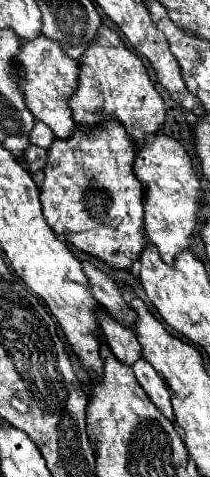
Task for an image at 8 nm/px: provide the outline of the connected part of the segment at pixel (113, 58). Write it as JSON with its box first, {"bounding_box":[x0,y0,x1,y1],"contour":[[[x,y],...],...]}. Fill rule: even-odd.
{"bounding_box":[70,24,166,144],"contour":[[[106,24],[98,28],[96,38],[86,48],[80,60],[78,86],[70,96],[70,108],[74,120],[86,126],[100,124],[106,118],[116,118],[118,122],[124,124],[128,136],[136,144],[142,144],[146,134],[158,132],[164,124],[164,114],[166,114],[164,100],[150,82],[146,66],[134,52],[126,48],[122,38]]]}

